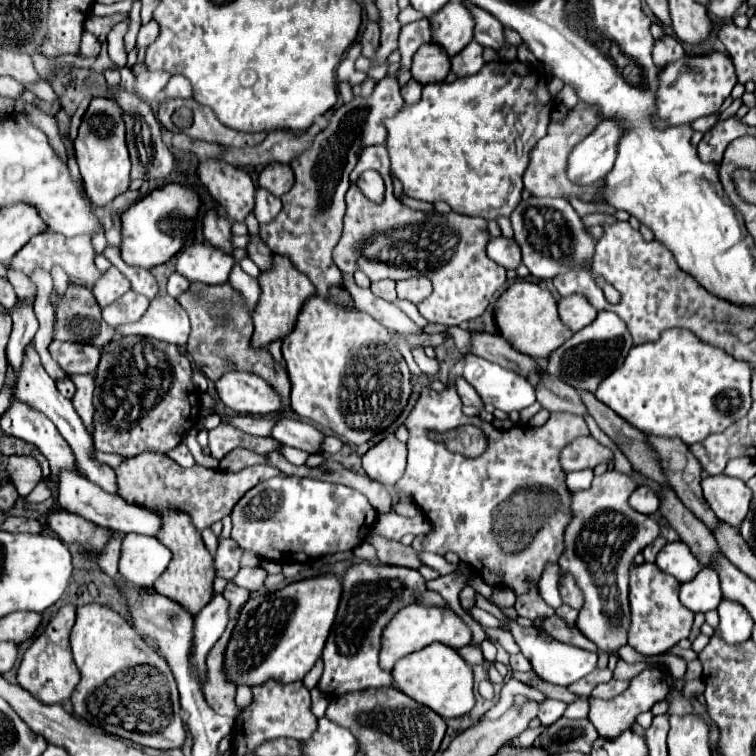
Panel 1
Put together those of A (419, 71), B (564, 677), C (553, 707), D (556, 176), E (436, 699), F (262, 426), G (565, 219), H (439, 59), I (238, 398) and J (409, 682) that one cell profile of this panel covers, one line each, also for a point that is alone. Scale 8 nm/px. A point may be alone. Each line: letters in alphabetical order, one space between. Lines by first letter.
A H
B
C
D
E J
F
G
I

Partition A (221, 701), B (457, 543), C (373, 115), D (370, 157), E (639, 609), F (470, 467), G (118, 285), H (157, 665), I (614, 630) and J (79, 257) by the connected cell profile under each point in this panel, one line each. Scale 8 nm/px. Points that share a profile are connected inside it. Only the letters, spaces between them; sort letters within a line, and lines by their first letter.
A
B F
C
D
E
G
H
I
J

